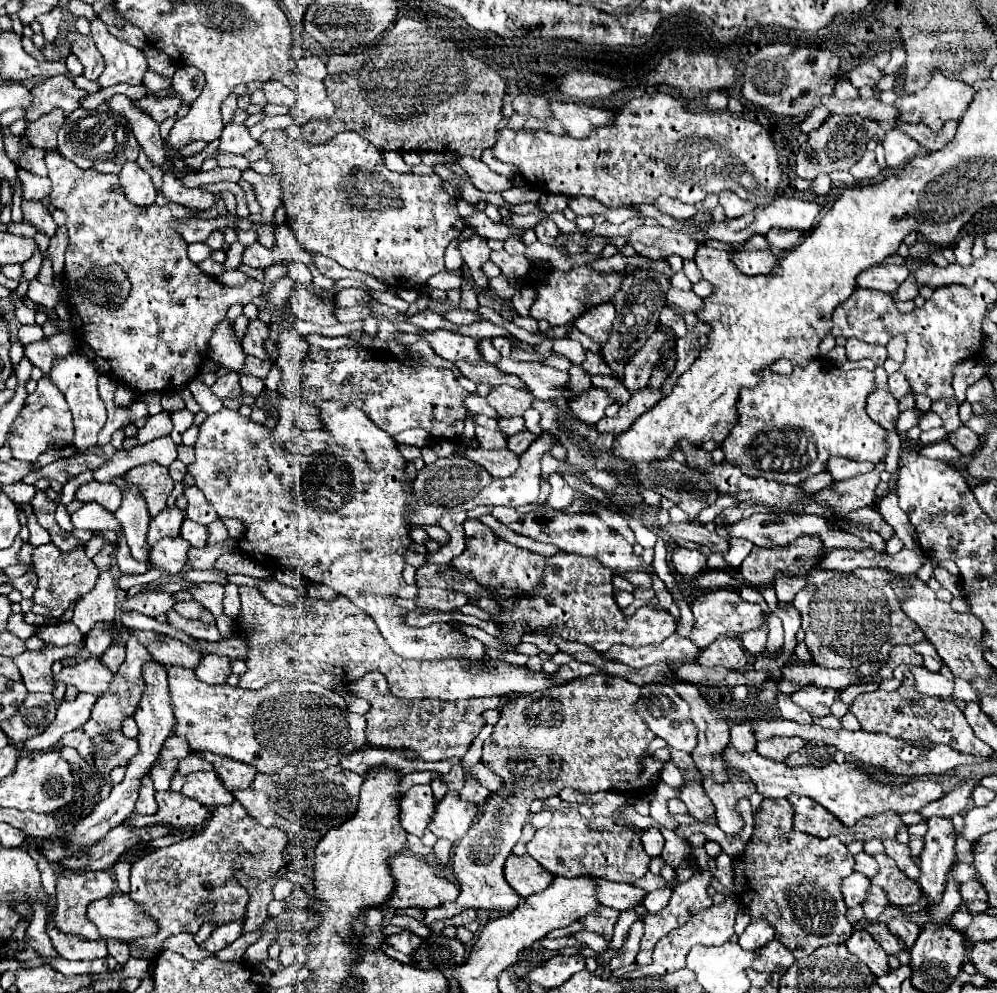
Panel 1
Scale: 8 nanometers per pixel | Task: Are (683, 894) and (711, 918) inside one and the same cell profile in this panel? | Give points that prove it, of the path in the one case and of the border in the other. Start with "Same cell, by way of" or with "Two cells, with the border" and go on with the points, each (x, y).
Two cells, with the border (656, 943), (662, 937), (669, 935), (670, 931), (686, 924), (687, 920), (695, 917), (700, 911), (710, 908), (712, 904)

